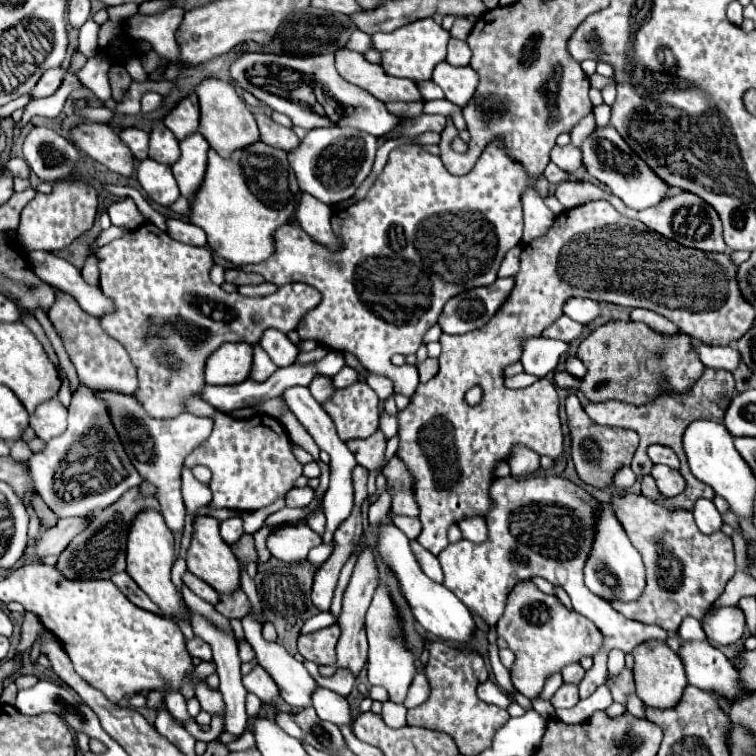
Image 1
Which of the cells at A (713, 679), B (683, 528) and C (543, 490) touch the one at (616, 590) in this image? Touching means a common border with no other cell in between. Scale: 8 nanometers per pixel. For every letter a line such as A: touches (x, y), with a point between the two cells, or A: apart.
A: apart
B: touches (636, 551)
C: touches (586, 560)

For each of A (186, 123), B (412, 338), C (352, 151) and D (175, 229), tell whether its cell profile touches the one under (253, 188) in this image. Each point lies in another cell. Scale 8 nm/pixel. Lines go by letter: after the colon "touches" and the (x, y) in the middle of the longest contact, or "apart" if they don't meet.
A: apart
B: touches (272, 247)
C: touches (294, 171)
D: touches (203, 231)

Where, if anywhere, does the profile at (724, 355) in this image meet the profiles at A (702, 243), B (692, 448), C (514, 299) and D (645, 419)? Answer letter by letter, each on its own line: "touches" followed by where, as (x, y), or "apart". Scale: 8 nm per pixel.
A: apart
B: apart
C: touches (710, 342)
D: touches (719, 368)

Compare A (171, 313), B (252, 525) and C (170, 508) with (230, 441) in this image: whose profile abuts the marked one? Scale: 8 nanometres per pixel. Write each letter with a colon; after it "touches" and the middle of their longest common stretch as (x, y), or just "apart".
A: touches (185, 398)
B: touches (265, 505)
C: touches (206, 438)

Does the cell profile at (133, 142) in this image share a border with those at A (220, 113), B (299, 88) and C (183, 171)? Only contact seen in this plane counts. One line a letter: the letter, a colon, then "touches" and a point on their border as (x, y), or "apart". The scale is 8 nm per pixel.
A: apart
B: apart
C: apart

